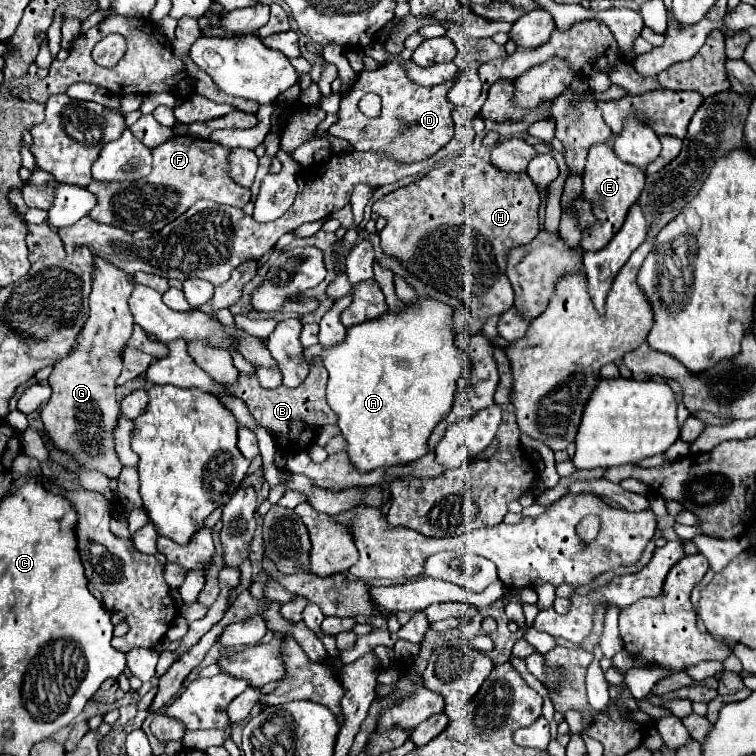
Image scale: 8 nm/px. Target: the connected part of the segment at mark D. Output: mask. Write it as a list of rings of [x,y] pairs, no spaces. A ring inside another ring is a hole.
[[[386,62],[378,70],[362,70],[356,82],[340,100],[338,122],[330,126],[330,134],[348,140],[356,150],[382,152],[400,162],[414,162],[432,156],[442,146],[454,138],[454,104],[446,98],[452,82],[438,86],[422,86],[408,78],[406,70],[396,62]],[[374,92],[382,96],[382,114],[378,118],[368,118],[360,112],[358,102],[364,94]]]

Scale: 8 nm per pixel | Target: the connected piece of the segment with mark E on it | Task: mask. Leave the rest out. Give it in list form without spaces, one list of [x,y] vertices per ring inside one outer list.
[[[600,142],[590,148],[584,168],[584,196],[592,200],[598,222],[582,234],[580,246],[584,250],[604,248],[610,242],[610,238],[622,228],[628,208],[638,200],[644,188],[644,178],[646,176],[642,170],[636,170],[636,166],[628,166],[628,162],[620,162],[620,158],[616,158],[616,152],[612,150],[610,144]]]

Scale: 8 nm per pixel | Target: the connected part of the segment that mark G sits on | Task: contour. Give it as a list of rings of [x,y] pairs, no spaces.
[[[94,256],[90,318],[80,332],[78,348],[68,358],[56,362],[54,372],[48,378],[52,396],[40,410],[44,428],[58,450],[72,456],[82,468],[98,470],[114,480],[124,468],[114,450],[114,432],[120,418],[116,378],[122,370],[120,354],[134,326],[132,312],[128,312],[132,290],[134,284],[130,274],[124,274],[124,270],[112,266],[112,262]]]

